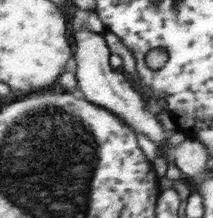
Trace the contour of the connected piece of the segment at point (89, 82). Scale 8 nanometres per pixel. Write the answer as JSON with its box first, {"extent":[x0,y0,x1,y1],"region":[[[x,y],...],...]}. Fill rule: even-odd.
{"extent":[74,28,187,148],"region":[[[81,28],[75,33],[74,39],[76,40],[76,63],[78,63],[76,68],[77,91],[80,95],[94,104],[98,104],[99,107],[110,109],[122,117],[126,124],[129,124],[136,132],[146,135],[158,148],[168,144],[168,140],[172,138],[172,132],[178,131],[182,134],[187,132],[183,128],[179,128],[179,125],[176,125],[173,130],[164,130],[162,124],[158,122],[157,114],[146,111],[146,96],[135,83],[132,84],[122,74],[121,70],[110,66],[112,52],[102,34]]]}

